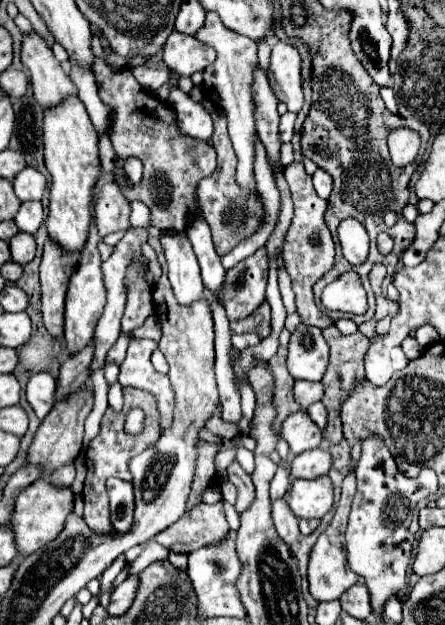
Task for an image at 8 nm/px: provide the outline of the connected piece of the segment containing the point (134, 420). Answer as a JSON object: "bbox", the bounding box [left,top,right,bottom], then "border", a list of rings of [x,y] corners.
{"bbox":[124,410,145,435],"border":[[[131,410],[129,412],[129,416],[127,416],[124,424],[125,432],[131,435],[138,434],[143,430],[145,416],[143,416],[143,412],[141,410]]]}

